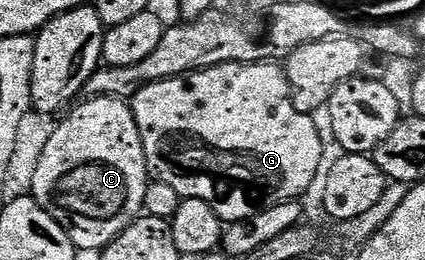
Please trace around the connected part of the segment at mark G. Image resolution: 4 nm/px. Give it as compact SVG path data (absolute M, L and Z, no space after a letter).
M277 63L264 65L216 65L204 69L201 73L190 73L188 77L172 77L154 85L140 89L131 99L133 118L139 127L139 135L143 139L145 161L149 165L149 172L154 178L179 191L182 199L203 199L219 215L222 222L232 223L251 219L259 215L259 211L282 205L285 201L296 201L304 198L304 193L313 185L313 180L322 172L321 169L321 133L317 130L314 118L308 113L295 111L295 103L289 98L289 81L285 77L284 68Z

